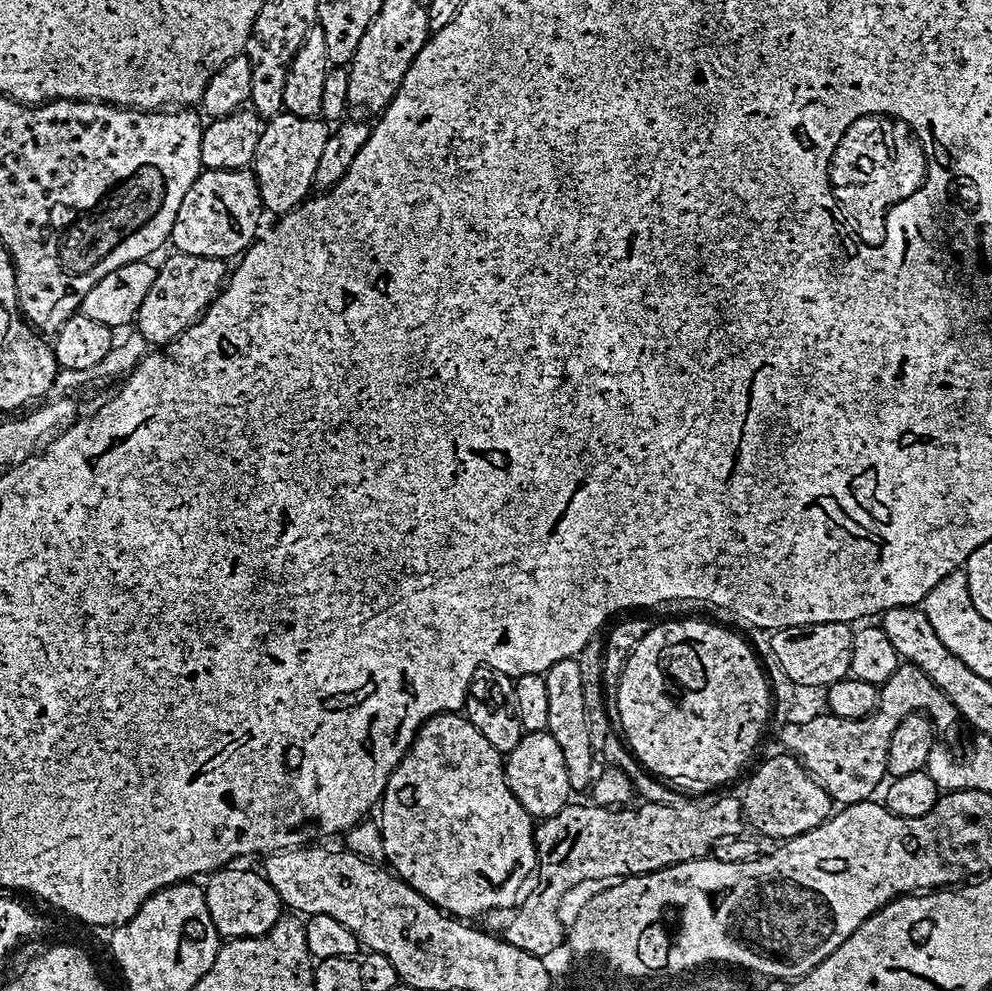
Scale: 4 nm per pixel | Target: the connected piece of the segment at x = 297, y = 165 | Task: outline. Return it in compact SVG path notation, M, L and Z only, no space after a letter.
M279 112L265 123L254 161L256 181L260 186L260 203L275 214L293 212L309 199L313 191L314 170L328 141L329 125L314 116L299 116L293 112Z

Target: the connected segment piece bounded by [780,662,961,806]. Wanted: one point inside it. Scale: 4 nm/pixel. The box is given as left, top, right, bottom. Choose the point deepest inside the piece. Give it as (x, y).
(848, 758)

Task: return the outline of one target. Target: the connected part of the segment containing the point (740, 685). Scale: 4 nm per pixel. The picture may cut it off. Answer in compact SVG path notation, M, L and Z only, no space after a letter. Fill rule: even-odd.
M668 620L665 624L653 623L648 632L638 642L638 646L630 654L630 658L624 667L624 673L620 679L620 688L614 693L616 698L615 711L620 712L620 724L623 739L630 749L631 755L640 759L645 769L652 776L663 778L665 781L693 780L696 784L724 784L732 780L744 768L744 763L752 756L756 743L760 740L760 731L764 728L768 716L770 720L770 685L765 669L760 668L752 648L736 632L723 628L720 624L711 624L708 620Z

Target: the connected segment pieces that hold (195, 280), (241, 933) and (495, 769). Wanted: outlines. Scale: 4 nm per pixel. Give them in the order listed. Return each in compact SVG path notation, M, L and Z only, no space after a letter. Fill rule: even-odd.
M177 251L171 255L164 265L159 265L154 286L142 300L134 321L135 331L140 332L150 346L163 346L177 340L186 329L194 326L212 305L230 272L229 265L218 258Z
M225 866L207 877L208 884L203 885L204 897L206 898L206 910L210 910L210 918L216 927L216 933L221 938L228 940L241 940L251 936L261 936L271 930L282 919L282 905L278 898L278 892L270 882L264 879L259 871L247 872L240 866Z
M440 712L437 716L431 716L421 724L412 744L408 747L407 754L398 762L398 766L390 774L388 785L384 787L384 795L378 805L378 840L382 845L382 856L389 860L391 871L400 879L405 880L418 894L422 894L436 908L447 912L449 916L457 918L472 918L468 916L480 916L490 910L498 908L511 909L516 904L518 886L533 875L537 867L535 842L533 840L534 818L518 802L518 798L510 790L508 780L504 777L505 757L478 730L472 725L467 716L460 712Z

